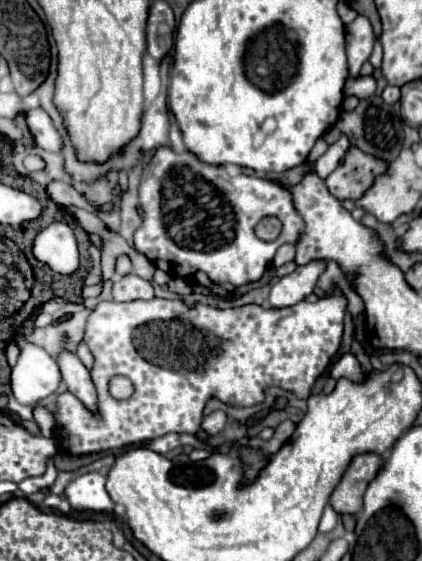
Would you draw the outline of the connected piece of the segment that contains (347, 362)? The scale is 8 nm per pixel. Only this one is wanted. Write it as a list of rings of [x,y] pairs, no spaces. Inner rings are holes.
[[[343,355],[335,365],[331,367],[330,376],[334,379],[345,377],[353,383],[363,383],[365,373],[355,355]]]

